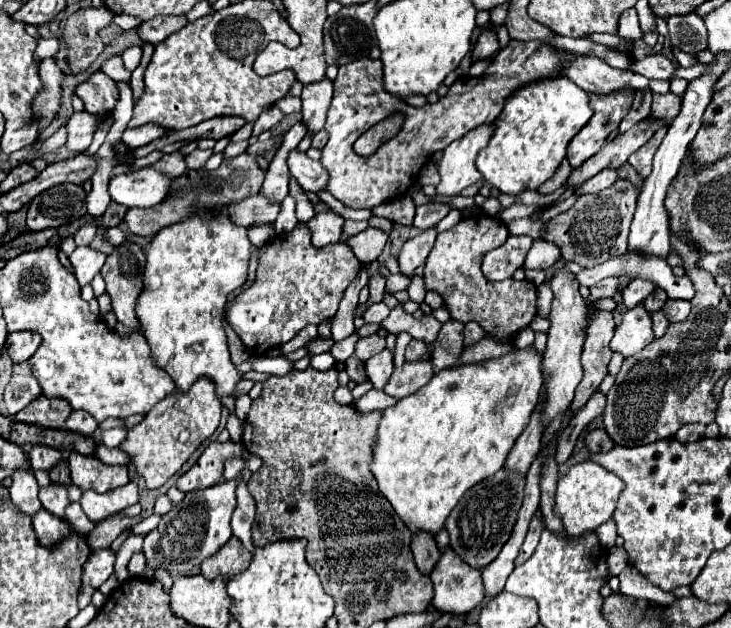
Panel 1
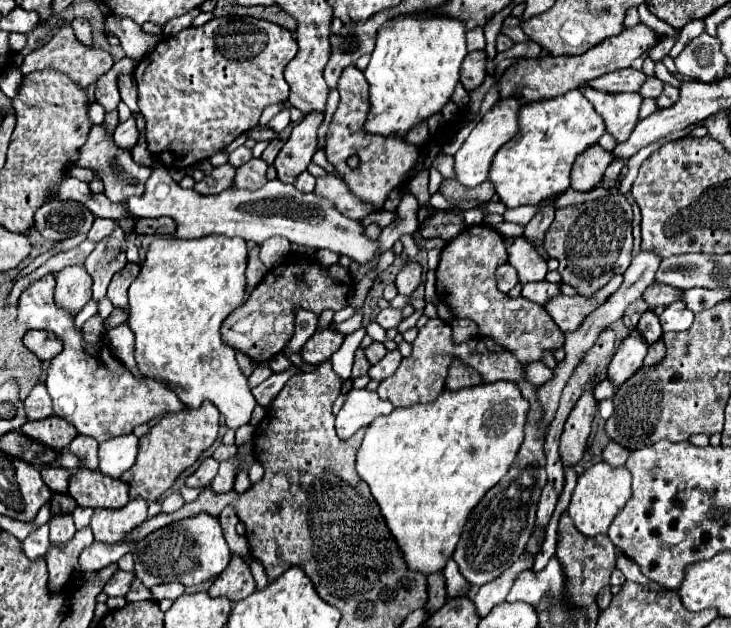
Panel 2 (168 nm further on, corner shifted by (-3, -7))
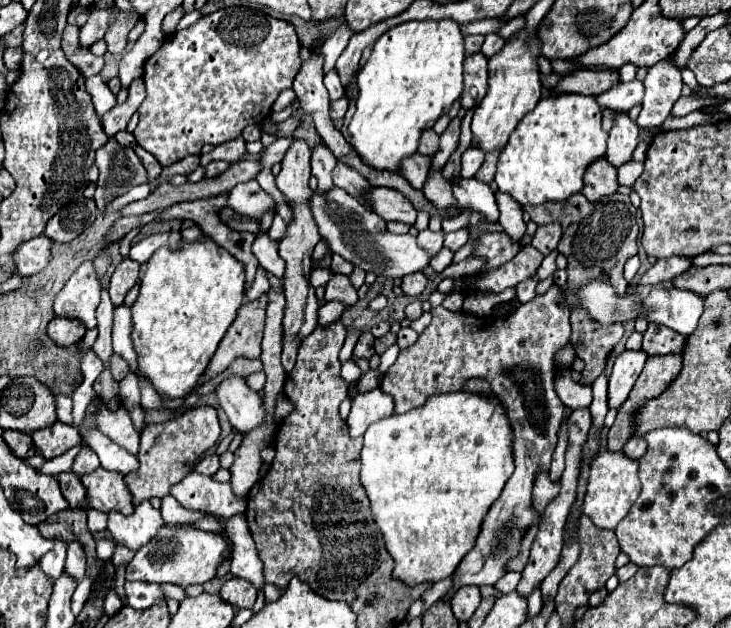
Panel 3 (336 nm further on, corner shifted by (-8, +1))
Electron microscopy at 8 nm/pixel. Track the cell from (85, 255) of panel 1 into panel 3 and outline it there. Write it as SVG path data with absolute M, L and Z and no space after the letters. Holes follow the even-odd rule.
M83 262L55 296L53 310L57 316L83 320L87 328L95 328L95 308L99 304L101 286L91 262Z

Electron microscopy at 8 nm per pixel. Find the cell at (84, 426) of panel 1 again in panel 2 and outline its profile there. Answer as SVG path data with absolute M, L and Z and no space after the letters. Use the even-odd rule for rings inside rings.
M76 436L76 440L72 440L72 444L68 446L68 450L80 458L80 466L78 468L88 468L88 470L98 470L98 442L92 440L90 436Z

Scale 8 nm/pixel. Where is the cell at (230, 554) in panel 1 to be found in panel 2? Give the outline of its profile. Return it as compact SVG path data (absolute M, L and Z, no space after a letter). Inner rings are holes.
M234 554L228 568L210 586L208 594L212 598L224 596L230 602L240 602L240 600L248 598L254 590L256 590L256 584L254 584L250 568L246 566L246 562L240 556Z

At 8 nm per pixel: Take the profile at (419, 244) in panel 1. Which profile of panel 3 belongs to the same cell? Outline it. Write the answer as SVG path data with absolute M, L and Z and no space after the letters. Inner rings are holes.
M413 272L413 274L409 274L409 276L403 278L401 288L403 288L405 294L409 294L409 296L417 296L417 294L423 292L425 284L427 284L427 276L425 276L423 272Z

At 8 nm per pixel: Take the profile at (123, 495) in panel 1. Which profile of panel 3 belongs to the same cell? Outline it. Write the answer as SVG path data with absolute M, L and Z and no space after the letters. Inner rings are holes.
M145 500L139 506L135 506L135 512L129 516L121 512L109 512L107 530L121 546L139 550L157 534L161 524L163 524L161 512L155 510L149 500Z

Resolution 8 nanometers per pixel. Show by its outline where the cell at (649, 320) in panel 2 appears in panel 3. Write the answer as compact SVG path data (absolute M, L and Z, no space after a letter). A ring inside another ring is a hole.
M649 324L647 332L643 334L643 350L647 354L675 354L681 352L685 346L685 336L673 332L671 328Z

